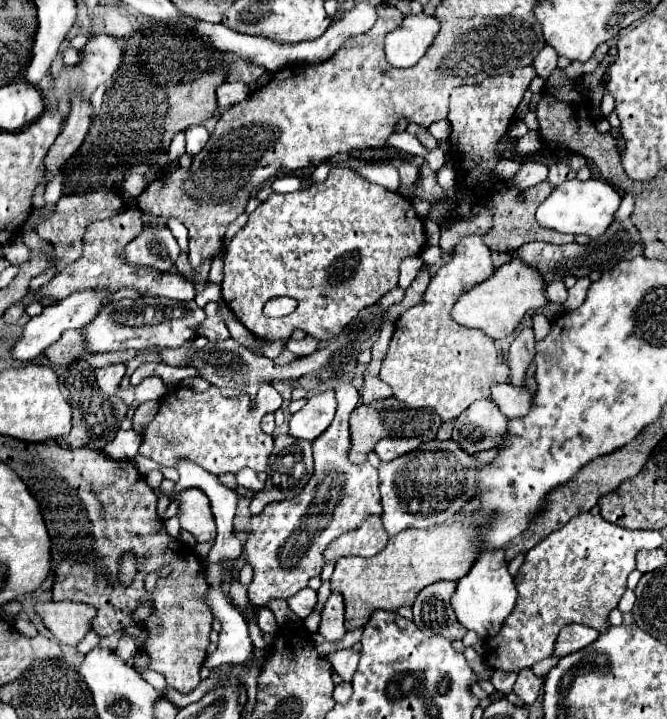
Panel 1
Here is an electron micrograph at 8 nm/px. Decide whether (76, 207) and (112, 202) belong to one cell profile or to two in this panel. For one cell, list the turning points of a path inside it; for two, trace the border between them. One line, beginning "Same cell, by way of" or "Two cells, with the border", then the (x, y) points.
Same cell, by way of (94, 206)

